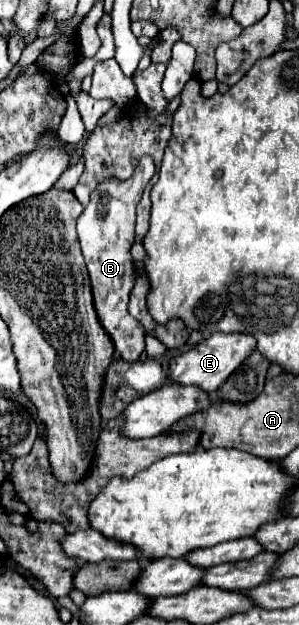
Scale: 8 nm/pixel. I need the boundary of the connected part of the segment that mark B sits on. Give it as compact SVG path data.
M144 155L133 176L128 180L104 179L104 183L100 183L96 191L92 191L92 199L88 207L84 207L80 219L76 221L76 233L78 233L78 241L82 247L84 261L86 261L86 269L92 281L92 295L94 295L94 307L96 307L98 319L102 327L106 329L106 333L110 335L120 357L130 363L138 361L140 353L144 351L144 329L128 313L128 299L134 287L130 245L134 241L136 205L155 171L152 157Z

